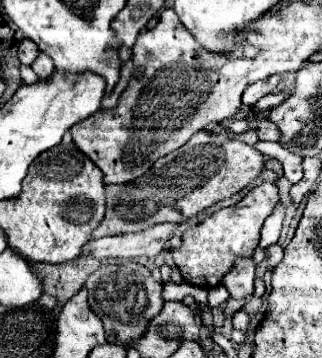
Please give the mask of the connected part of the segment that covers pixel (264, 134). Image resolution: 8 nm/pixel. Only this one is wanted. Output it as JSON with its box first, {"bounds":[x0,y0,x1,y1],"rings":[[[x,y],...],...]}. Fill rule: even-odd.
{"bounds":[258,120,280,142],"rings":[[[258,120],[258,138],[260,140],[270,140],[270,142],[278,142],[280,140],[280,132],[276,128],[276,124],[272,124],[270,120]]]}

